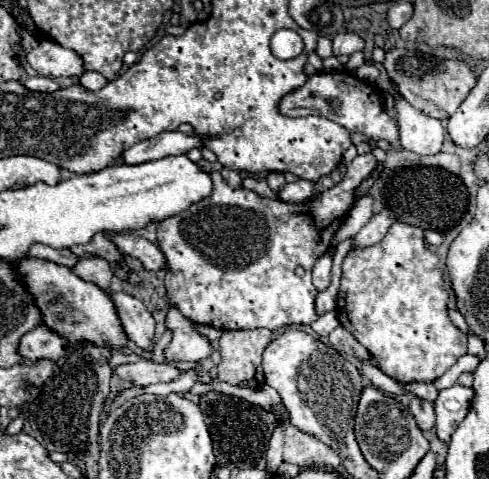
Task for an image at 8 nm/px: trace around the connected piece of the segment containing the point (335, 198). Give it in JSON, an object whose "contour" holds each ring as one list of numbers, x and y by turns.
{"contour":[[372,153,358,155,344,175,344,179,326,189,320,197,298,203,284,203,280,199,260,197,244,187,230,187,218,171,212,175,212,195,194,203,186,211,162,219,158,225,158,247,166,257,166,291,168,299,194,323,210,325,216,329,258,329,266,327,270,331,280,331,288,325,310,325,318,319,314,309,314,299,318,289,312,285,312,267,320,255,330,249,332,235,340,229,344,217,348,215,352,203,356,201,356,191,364,179,376,169,376,159]]}

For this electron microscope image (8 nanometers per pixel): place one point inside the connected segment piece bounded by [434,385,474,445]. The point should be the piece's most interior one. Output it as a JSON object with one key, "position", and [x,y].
{"position":[452,403]}

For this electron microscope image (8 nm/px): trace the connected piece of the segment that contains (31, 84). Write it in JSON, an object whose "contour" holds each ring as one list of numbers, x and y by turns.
{"contour":[[38,75,38,77,30,77,26,79,24,87,28,87,30,91,40,91,40,93,52,93,58,89,56,81,50,79,50,77,44,77,44,75]]}

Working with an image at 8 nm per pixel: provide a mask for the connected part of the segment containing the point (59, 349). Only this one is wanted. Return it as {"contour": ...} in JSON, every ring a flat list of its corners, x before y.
{"contour":[[36,327,20,339,16,351,28,363,34,363,38,359,58,361,68,353,68,343,60,335,56,335,44,327]]}

